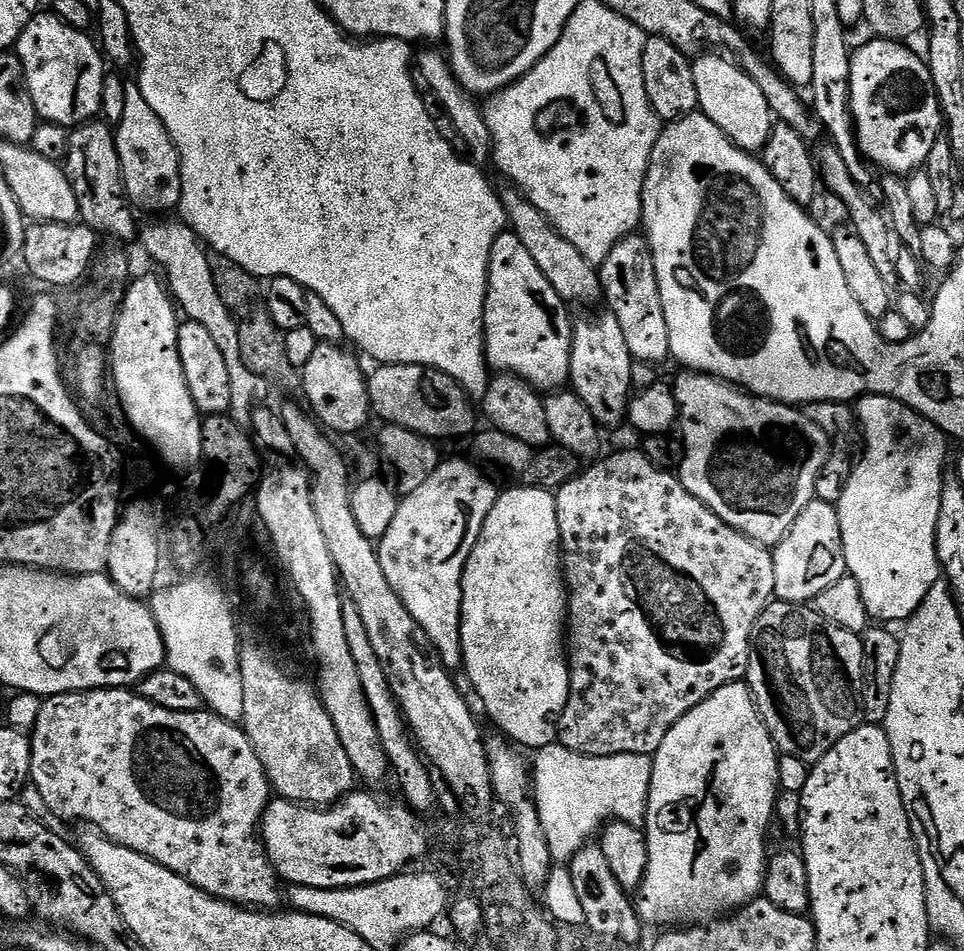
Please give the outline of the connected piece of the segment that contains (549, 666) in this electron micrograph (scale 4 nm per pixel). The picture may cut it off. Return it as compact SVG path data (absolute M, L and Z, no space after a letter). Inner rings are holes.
M508 488L499 493L494 502L494 510L486 514L486 522L482 526L482 534L478 534L478 542L474 550L470 550L470 558L466 562L466 570L462 574L462 654L464 663L462 672L468 675L472 688L478 699L484 703L488 716L497 724L499 731L507 739L521 749L539 750L557 739L556 723L560 721L562 710L568 701L568 657L566 655L566 617L568 615L568 590L564 583L564 569L560 554L560 531L558 530L558 510L556 497L549 489Z

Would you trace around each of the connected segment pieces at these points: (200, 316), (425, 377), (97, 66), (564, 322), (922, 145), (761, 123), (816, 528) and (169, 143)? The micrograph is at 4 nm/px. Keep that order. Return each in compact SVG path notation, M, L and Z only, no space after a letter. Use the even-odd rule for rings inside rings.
M174 220L174 222L162 222L141 229L138 236L139 243L142 242L147 254L160 265L165 266L166 274L164 274L168 289L173 296L173 301L177 307L183 312L187 319L198 322L198 326L204 327L209 334L214 337L214 342L218 346L218 350L222 354L222 358L226 362L226 370L230 370L230 415L233 420L240 424L247 425L252 419L252 411L261 407L265 403L264 400L270 392L270 385L253 371L248 370L244 362L242 362L241 343L239 342L239 326L236 318L226 310L225 303L218 295L218 288L214 283L214 276L210 271L209 253L205 245L201 242L199 236L187 224Z
M382 364L375 369L377 372L367 377L368 381L368 397L372 403L373 413L378 417L381 416L381 421L384 424L397 424L398 426L406 426L406 430L414 430L414 434L419 436L427 436L429 440L434 440L437 442L443 442L443 440L452 440L455 436L465 436L465 438L471 437L473 433L477 431L478 425L476 425L476 416L478 420L478 408L474 405L473 397L468 395L468 391L458 383L454 378L450 378L446 374L442 374L438 370L433 368L423 368L420 364Z
M44 10L33 16L16 40L14 51L22 62L24 84L43 123L75 130L101 115L106 60L97 41L90 37L88 32L74 30L74 26L66 26L62 18Z
M506 230L494 242L492 253L490 254L490 266L488 267L488 293L486 294L486 302L484 303L484 355L488 357L489 369L495 370L500 374L511 374L519 376L521 380L525 380L527 384L531 384L537 390L560 390L569 383L570 380L570 356L572 354L572 329L574 327L573 317L568 317L570 312L569 305L565 304L564 299L557 294L554 286L550 286L550 282L546 282L542 270L538 270L538 265L534 263L534 258L530 258L530 250L526 250L526 246L522 246L522 242L518 242L515 234Z
M872 38L869 44L852 52L850 62L850 106L860 151L869 165L903 178L925 167L930 150L945 127L944 114L940 110L927 63L921 57L919 60L908 47L904 42Z
M720 54L699 57L693 63L692 69L694 86L698 86L699 111L708 116L710 122L714 122L714 126L718 126L718 130L722 130L722 134L726 134L726 138L730 138L734 146L744 152L763 153L772 133L774 117L762 90L758 90L758 82L754 82L731 59Z
M811 500L806 510L798 514L792 529L775 545L772 557L776 600L784 600L787 604L807 605L815 601L816 596L826 590L826 586L834 586L834 582L842 579L848 570L837 505Z
M127 81L124 89L125 109L122 118L117 121L114 135L119 164L122 166L124 192L129 204L141 213L175 211L182 196L181 162L177 148L158 114L154 113L146 98L142 97L139 83Z

